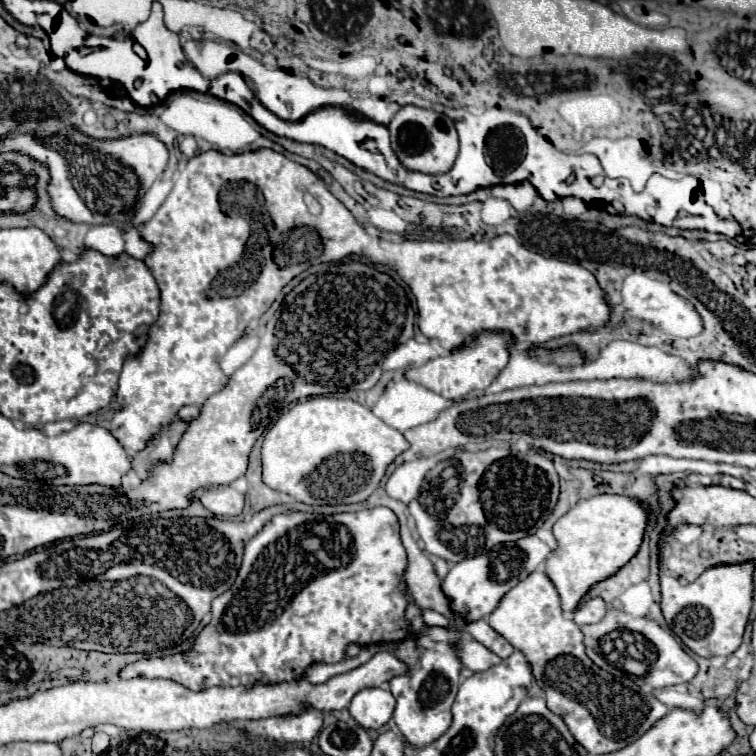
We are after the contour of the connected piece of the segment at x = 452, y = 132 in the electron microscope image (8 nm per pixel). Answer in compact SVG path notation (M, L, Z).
M404 106L388 124L392 150L400 164L422 174L444 174L454 166L458 154L458 134L454 122L446 114L424 110L418 106Z

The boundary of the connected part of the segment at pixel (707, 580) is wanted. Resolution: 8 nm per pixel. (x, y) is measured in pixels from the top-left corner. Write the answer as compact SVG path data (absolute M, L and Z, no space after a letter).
M752 564L708 568L696 582L680 584L674 576L660 572L662 614L668 628L702 658L730 656L742 642L752 608Z

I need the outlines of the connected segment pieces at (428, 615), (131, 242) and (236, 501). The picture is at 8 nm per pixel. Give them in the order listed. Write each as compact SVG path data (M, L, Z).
M424 610L422 618L424 618L424 622L426 622L427 626L448 627L450 625L448 618L434 610Z
M128 230L128 234L126 234L128 256L132 256L134 260L144 260L150 254L150 250L152 250L152 246L148 246L148 242L144 242L136 230Z
M210 488L206 492L206 500L202 500L202 504L214 514L214 516L222 516L222 518L232 518L238 516L244 508L244 496L238 494L232 488Z

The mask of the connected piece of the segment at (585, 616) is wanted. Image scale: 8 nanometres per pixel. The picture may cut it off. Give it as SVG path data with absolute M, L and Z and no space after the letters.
M602 598L586 600L584 604L580 604L580 606L574 610L574 622L576 622L578 626L594 624L594 622L600 622L600 618L604 618L604 614L606 614L606 606L604 606Z

